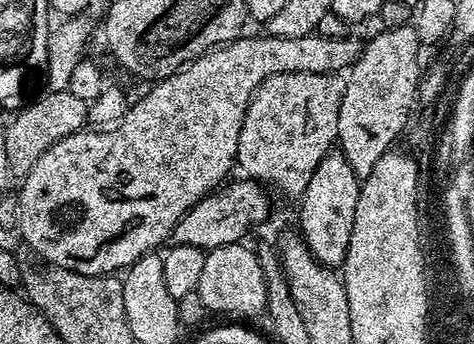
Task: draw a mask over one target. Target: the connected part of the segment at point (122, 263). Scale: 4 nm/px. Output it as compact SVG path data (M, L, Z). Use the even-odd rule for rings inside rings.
M243 34L230 44L220 44L218 47L204 53L204 55L197 56L186 67L181 68L179 72L174 72L168 78L157 81L151 87L154 89L143 100L135 99L131 103L130 109L124 114L122 121L113 125L109 130L83 130L81 132L74 132L68 138L64 138L60 142L56 142L48 150L44 150L44 154L40 154L40 158L36 162L36 166L32 166L32 170L28 170L25 176L21 177L20 184L22 184L22 189L18 188L16 192L18 196L18 225L16 232L22 235L23 242L32 251L38 252L38 256L42 259L42 262L56 268L72 270L76 274L104 276L129 268L141 256L151 255L155 250L158 250L158 247L161 249L173 237L174 228L180 222L180 218L184 218L184 214L188 214L188 210L192 210L192 206L196 206L206 196L211 195L227 179L225 176L230 171L235 171L238 158L240 126L244 122L244 114L248 110L250 100L254 96L254 91L268 77L276 76L280 72L311 72L312 74L345 73L350 65L358 59L363 50L363 45L350 40L351 38L324 38L317 34L311 34L301 36L297 40L296 38L280 38L279 36L271 36L269 34L261 35L249 36L249 34Z

